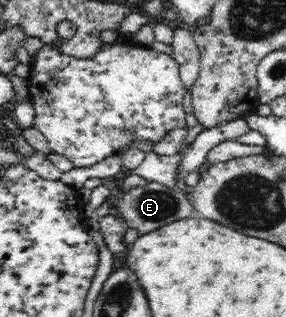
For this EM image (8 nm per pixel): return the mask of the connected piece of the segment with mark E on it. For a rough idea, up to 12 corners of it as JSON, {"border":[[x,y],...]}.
{"border":[[152,181],[122,191],[115,208],[140,235],[188,218],[182,188]]}

